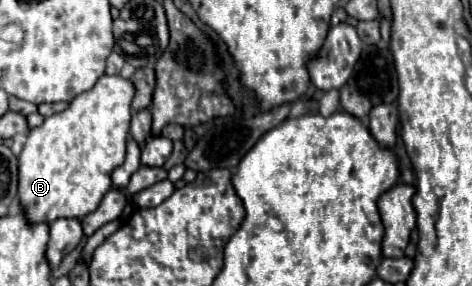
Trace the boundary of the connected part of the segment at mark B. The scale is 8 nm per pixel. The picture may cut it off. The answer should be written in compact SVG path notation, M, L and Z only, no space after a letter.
M102 75L98 83L74 97L70 105L30 129L20 153L18 195L30 223L52 223L58 217L82 219L92 213L112 187L112 171L124 161L130 129L134 83L120 75Z

